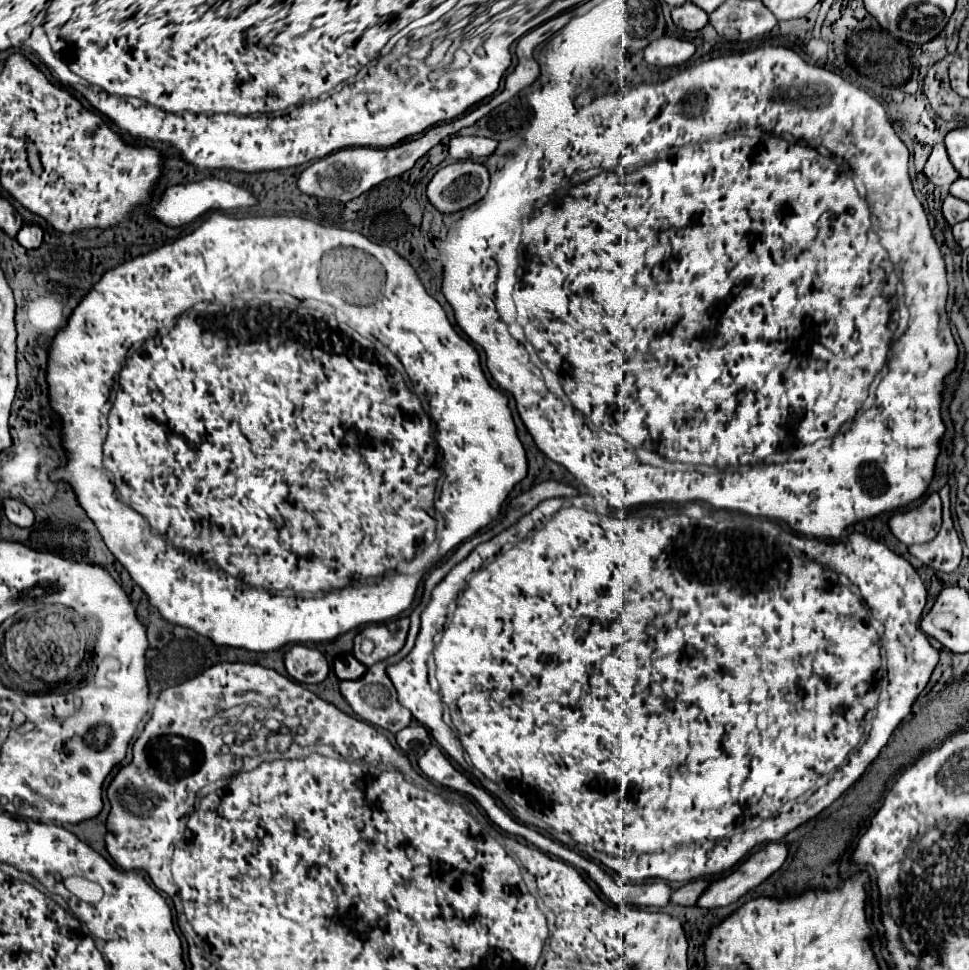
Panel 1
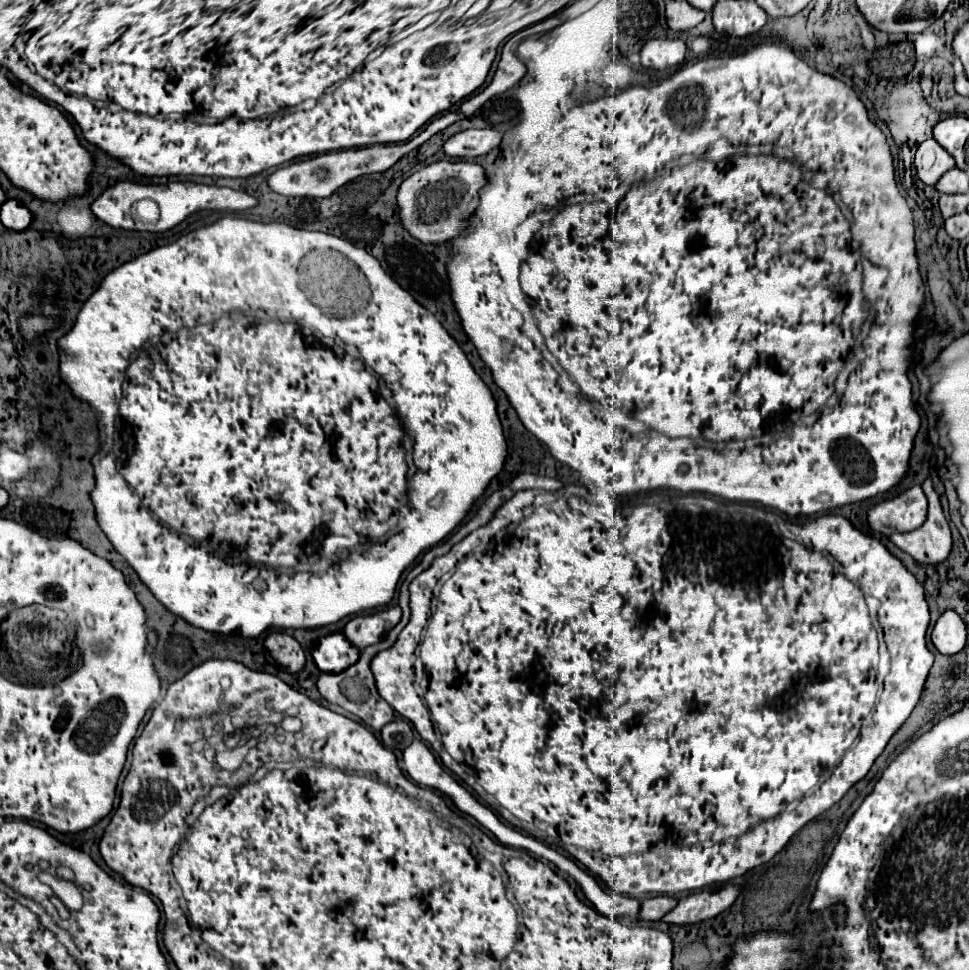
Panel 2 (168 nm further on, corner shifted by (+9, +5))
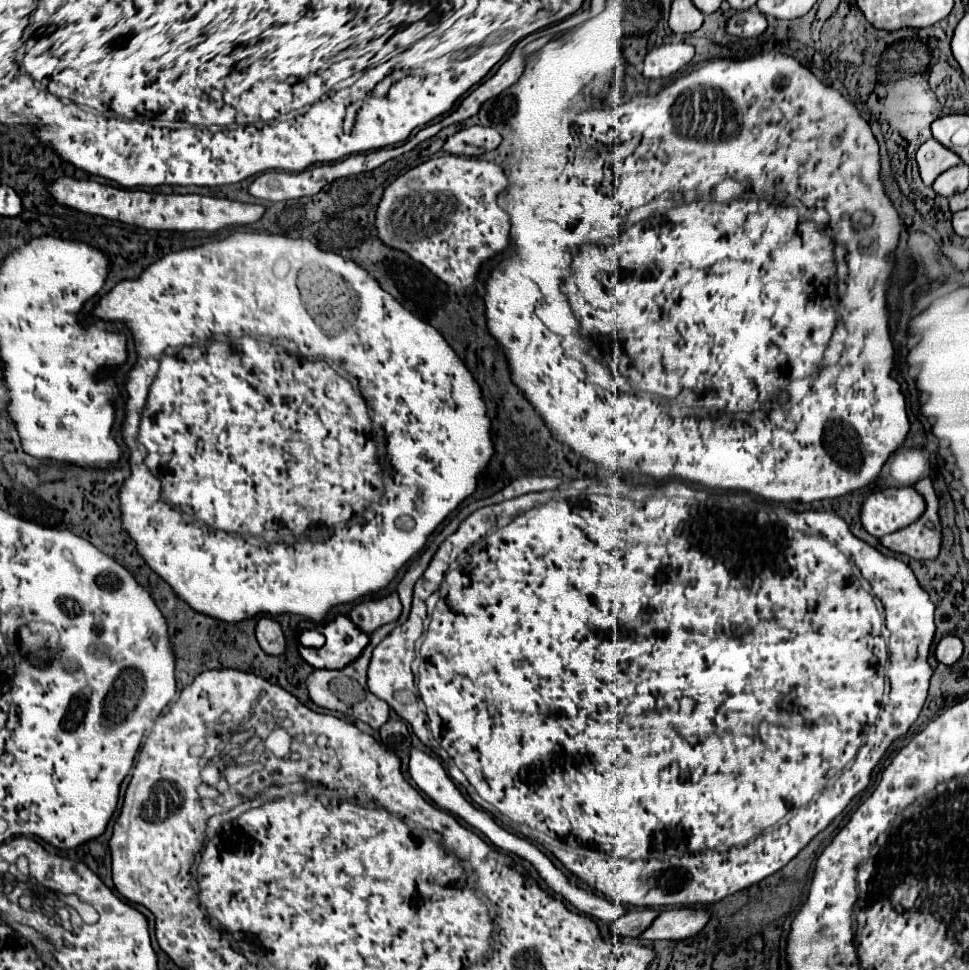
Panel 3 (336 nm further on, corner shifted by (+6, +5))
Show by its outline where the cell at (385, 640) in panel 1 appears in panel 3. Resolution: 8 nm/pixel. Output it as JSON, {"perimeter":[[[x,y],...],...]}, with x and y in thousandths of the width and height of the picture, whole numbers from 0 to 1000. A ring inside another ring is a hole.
{"perimeter":[[[409,610],[396,614],[396,616],[382,616],[376,621],[369,621],[361,629],[361,639],[376,649],[378,654],[386,652],[388,647],[407,641],[415,631],[415,623]]]}

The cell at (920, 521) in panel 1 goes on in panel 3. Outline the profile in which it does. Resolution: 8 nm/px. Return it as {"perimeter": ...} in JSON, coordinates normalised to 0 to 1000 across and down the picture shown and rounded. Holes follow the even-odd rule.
{"perimeter":[[[916,503],[898,509],[888,524],[888,538],[896,551],[910,555],[949,534],[956,520],[941,503]]]}

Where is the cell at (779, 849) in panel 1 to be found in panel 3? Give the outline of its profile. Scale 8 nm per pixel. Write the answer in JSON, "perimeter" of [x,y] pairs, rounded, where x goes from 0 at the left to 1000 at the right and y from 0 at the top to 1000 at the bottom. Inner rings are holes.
{"perimeter":[[[689,936],[683,938],[677,948],[667,957],[665,963],[660,963],[660,969],[706,969],[710,965],[716,965],[727,957],[731,951],[729,938],[714,938],[714,936]]]}

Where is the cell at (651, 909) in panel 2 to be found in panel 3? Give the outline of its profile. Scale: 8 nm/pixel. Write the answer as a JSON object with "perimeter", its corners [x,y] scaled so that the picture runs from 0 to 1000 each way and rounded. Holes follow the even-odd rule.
{"perimeter":[[[673,936],[650,938],[632,953],[632,965],[634,967],[656,967],[673,953],[673,948],[677,944],[679,944],[679,940]]]}

